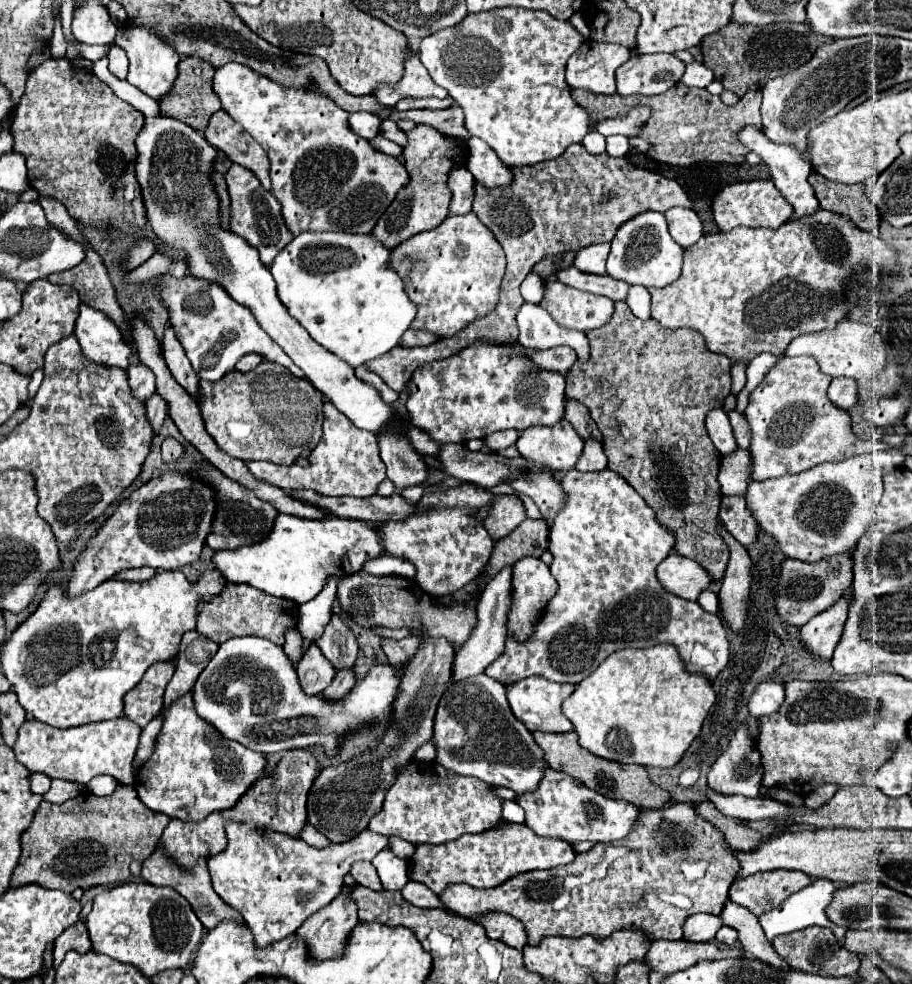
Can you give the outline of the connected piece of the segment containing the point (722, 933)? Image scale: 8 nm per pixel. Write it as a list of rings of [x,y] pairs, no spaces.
[[[721,926],[719,932],[715,934],[717,942],[725,944],[725,946],[733,946],[737,942],[737,930],[733,930],[731,926]]]

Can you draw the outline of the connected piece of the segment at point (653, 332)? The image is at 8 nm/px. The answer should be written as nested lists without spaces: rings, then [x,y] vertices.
[[[615,302],[615,312],[611,316],[611,320],[597,328],[597,330],[589,330],[585,332],[587,338],[589,338],[589,360],[587,362],[575,362],[569,372],[567,372],[567,388],[565,388],[565,398],[567,400],[577,400],[581,402],[583,406],[589,408],[591,412],[591,418],[595,420],[595,424],[599,426],[601,434],[603,434],[603,450],[609,458],[609,470],[621,474],[621,478],[625,478],[635,490],[639,496],[643,496],[643,500],[655,510],[657,514],[657,522],[661,522],[667,530],[673,530],[673,536],[675,536],[675,550],[681,554],[681,556],[687,556],[695,562],[699,562],[699,566],[703,566],[713,580],[719,580],[727,568],[727,562],[729,562],[729,546],[725,544],[725,540],[721,538],[721,534],[717,532],[717,526],[719,526],[719,518],[717,518],[717,512],[719,512],[719,502],[721,502],[721,486],[717,482],[717,474],[719,474],[719,464],[721,464],[721,454],[717,454],[717,448],[713,446],[707,430],[705,430],[705,414],[709,414],[709,410],[717,408],[717,406],[723,406],[725,398],[729,396],[731,392],[731,362],[729,358],[725,356],[719,356],[719,354],[713,354],[707,350],[705,346],[705,340],[703,336],[697,332],[697,330],[691,330],[691,328],[677,328],[677,330],[669,330],[669,328],[663,328],[657,320],[649,318],[649,320],[639,320],[637,316],[631,314],[629,306],[625,302]]]

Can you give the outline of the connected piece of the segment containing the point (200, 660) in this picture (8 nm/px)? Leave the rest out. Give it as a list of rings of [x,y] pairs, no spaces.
[[[187,632],[181,640],[179,656],[175,660],[175,674],[165,690],[165,706],[183,696],[193,688],[201,670],[209,664],[213,654],[219,650],[219,644],[201,636],[199,632]]]

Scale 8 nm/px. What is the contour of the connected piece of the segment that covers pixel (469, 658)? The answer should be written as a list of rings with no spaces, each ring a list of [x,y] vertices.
[[[505,566],[495,578],[491,578],[477,602],[477,624],[469,636],[469,640],[455,652],[451,680],[459,682],[469,676],[481,674],[505,648],[507,640],[507,612],[509,612],[509,598],[511,598],[511,566]]]

